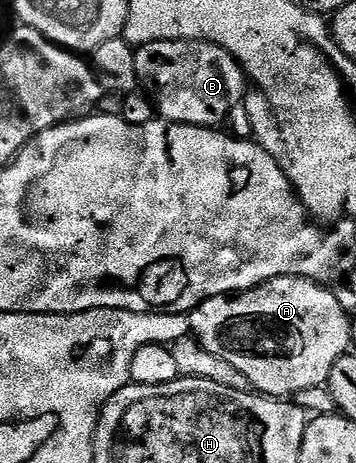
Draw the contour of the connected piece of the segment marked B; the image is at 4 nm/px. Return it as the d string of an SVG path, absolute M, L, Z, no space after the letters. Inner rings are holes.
M179 38L151 42L139 47L136 50L136 81L152 97L152 101L156 104L157 115L163 121L173 124L219 127L227 123L228 113L241 105L246 98L244 67L238 64L234 56L230 56L230 52L212 42L187 42Z

